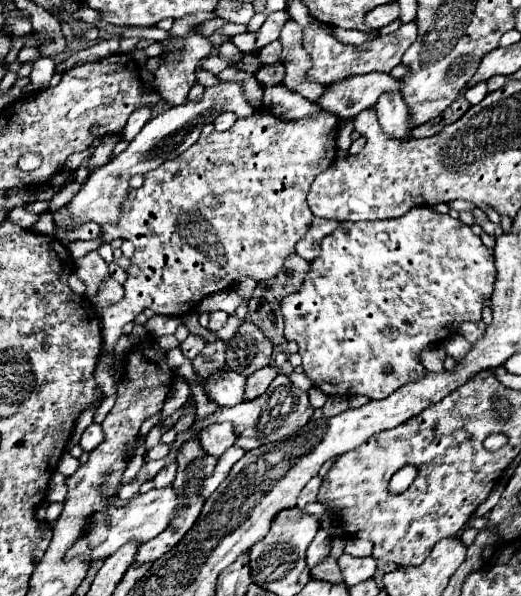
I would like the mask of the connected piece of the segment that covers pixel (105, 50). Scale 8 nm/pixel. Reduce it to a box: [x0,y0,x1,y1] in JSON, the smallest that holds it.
[56,40,120,72]

